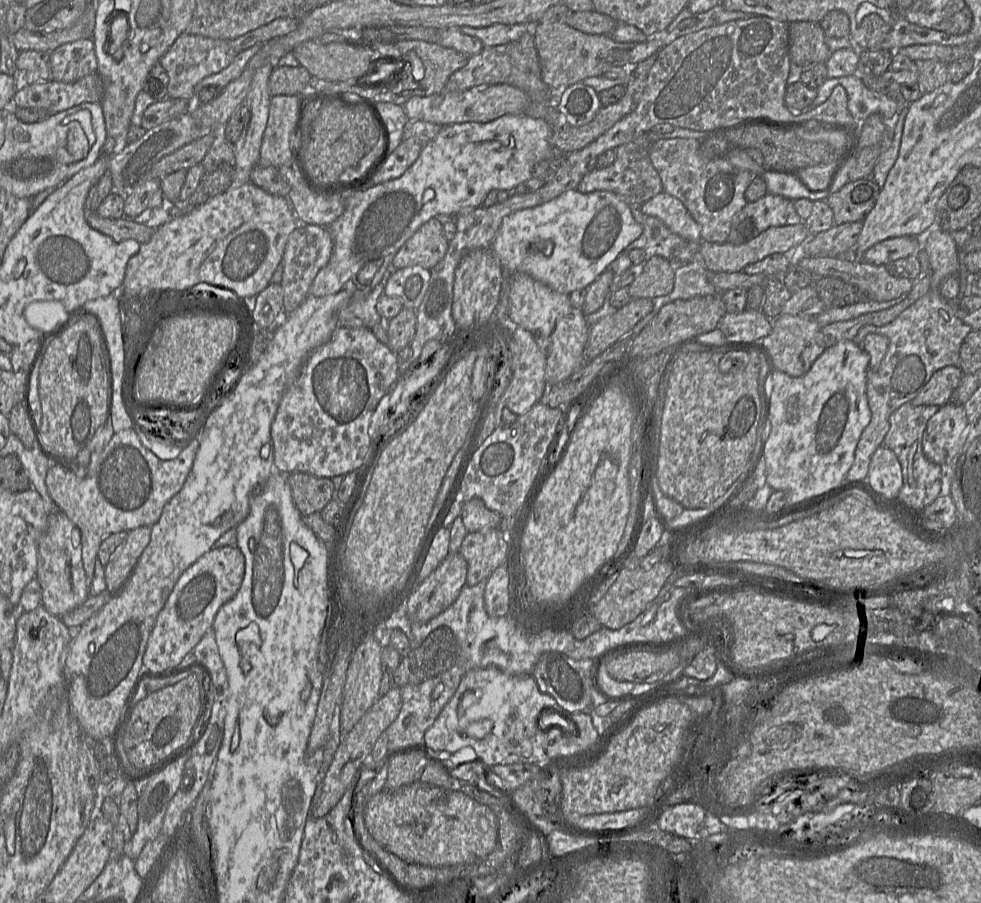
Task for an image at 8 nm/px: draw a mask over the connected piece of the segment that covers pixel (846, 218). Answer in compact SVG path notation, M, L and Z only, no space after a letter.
M873 180L850 181L826 199L833 211L834 224L863 221L875 206L880 188Z

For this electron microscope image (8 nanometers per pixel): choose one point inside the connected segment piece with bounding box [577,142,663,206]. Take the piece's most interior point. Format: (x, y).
(632, 177)

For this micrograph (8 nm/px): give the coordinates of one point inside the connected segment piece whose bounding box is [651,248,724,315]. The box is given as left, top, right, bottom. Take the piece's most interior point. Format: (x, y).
(691, 280)

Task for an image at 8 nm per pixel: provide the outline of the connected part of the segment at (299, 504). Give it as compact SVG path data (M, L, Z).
M304 472L288 475L295 506L302 514L320 513L335 498L335 487L330 478Z

